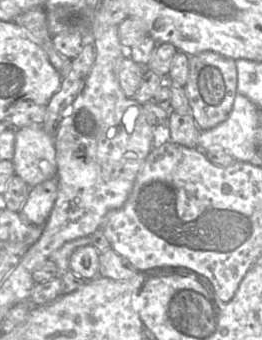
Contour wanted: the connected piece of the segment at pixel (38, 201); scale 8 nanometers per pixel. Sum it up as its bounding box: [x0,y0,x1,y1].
[20,178,58,226]

